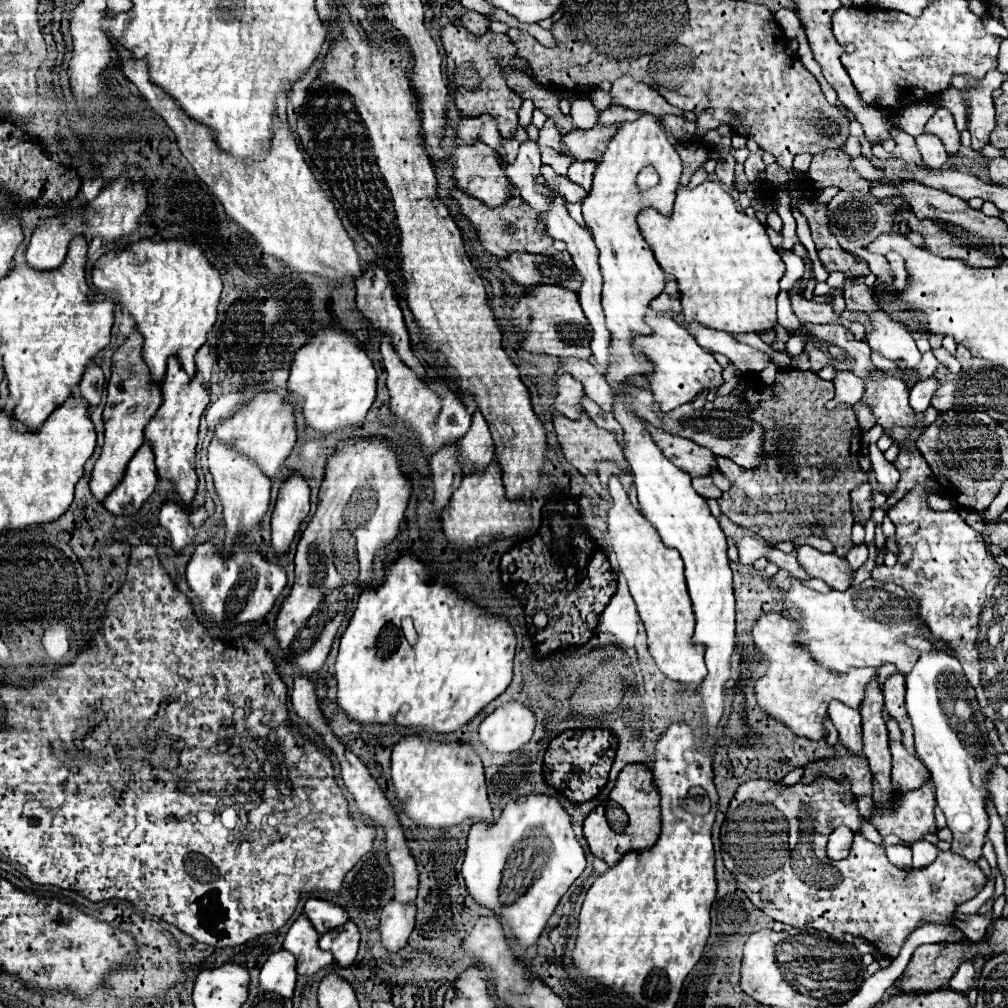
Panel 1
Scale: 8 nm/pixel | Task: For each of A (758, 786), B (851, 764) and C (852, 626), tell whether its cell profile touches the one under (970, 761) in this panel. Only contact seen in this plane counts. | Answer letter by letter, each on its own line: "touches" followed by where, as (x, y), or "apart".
A: touches (965, 858)
B: apart
C: touches (912, 648)

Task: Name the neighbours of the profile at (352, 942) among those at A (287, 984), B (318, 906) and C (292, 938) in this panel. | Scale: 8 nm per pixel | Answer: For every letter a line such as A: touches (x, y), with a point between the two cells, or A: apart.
A: apart
B: touches (335, 927)
C: touches (325, 950)

